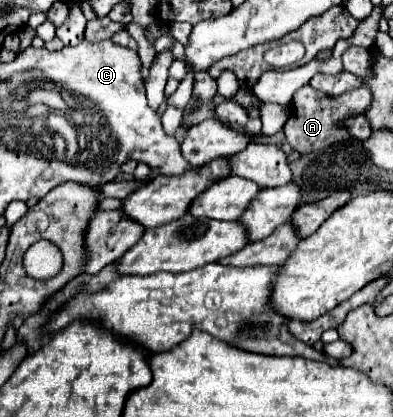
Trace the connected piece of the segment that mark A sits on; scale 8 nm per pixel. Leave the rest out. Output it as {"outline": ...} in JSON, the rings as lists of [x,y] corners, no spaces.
{"outline":[[[302,86],[296,92],[294,102],[290,104],[290,116],[292,118],[288,118],[288,122],[284,126],[286,140],[300,154],[302,152],[312,152],[312,150],[322,150],[322,148],[330,146],[334,142],[348,140],[350,132],[346,130],[344,122],[348,118],[364,114],[370,108],[370,104],[372,104],[372,92],[366,86],[360,86],[358,90],[352,90],[352,92],[344,92],[336,98],[326,96],[318,90],[312,90],[312,86]]]}

